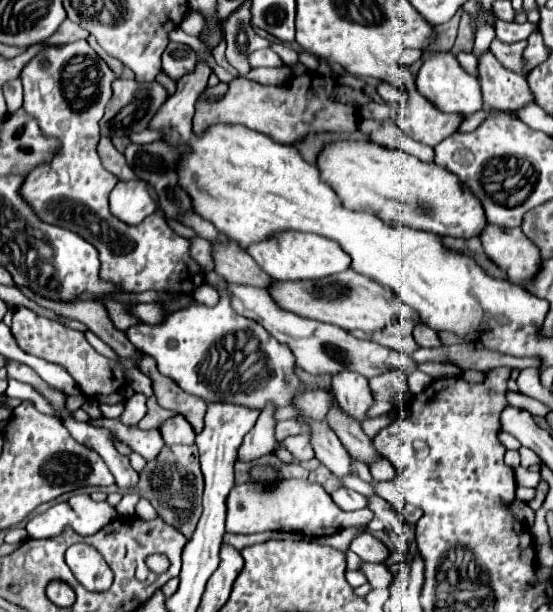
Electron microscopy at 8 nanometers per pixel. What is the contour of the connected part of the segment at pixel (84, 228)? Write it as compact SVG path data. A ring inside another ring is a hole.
M85 39L65 43L65 45L47 45L43 47L21 71L23 81L23 93L25 101L23 107L27 113L35 115L37 123L41 125L41 131L45 135L59 137L63 147L55 155L55 161L49 165L37 167L31 175L25 177L19 195L23 201L33 209L33 213L43 221L57 227L65 227L83 239L87 239L97 251L101 259L101 275L107 281L117 283L121 289L127 289L129 293L141 293L141 291L167 291L167 293L191 293L203 283L203 269L191 259L189 255L189 241L173 233L173 229L165 223L163 213L155 211L149 215L143 223L137 227L125 225L109 211L107 195L111 187L119 181L115 175L111 175L97 155L97 141L99 141L99 121L103 117L107 99L111 97L111 83L115 79L113 71L105 65L105 61L89 47Z

